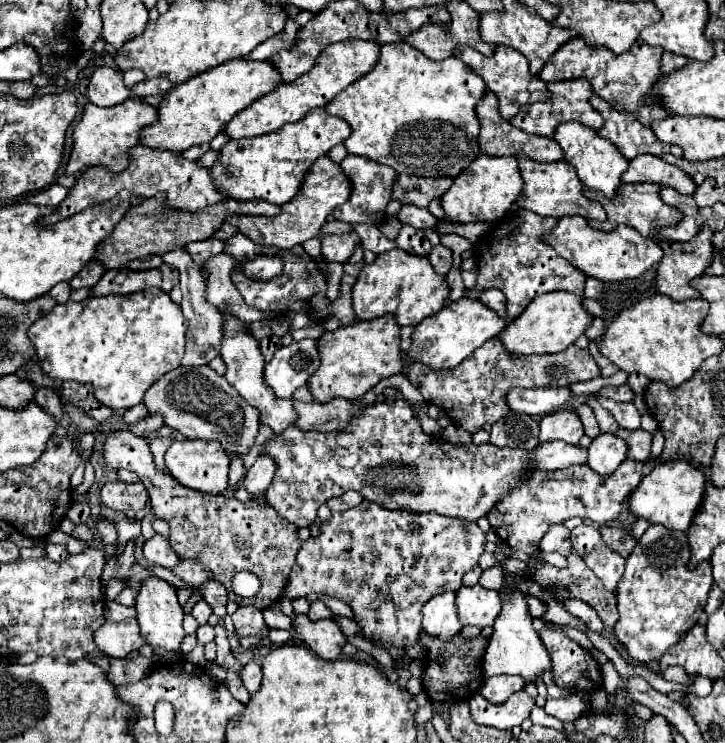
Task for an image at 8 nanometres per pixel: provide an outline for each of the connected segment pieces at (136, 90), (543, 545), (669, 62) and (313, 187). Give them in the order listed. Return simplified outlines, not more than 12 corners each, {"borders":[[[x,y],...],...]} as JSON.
{"borders":[[[164,77],[144,79],[132,87],[134,97],[158,95],[174,85]],[[552,525],[540,541],[542,553],[564,553],[572,549],[570,531]],[[662,53],[660,71],[672,73],[688,63],[682,55]],[[316,159],[276,217],[226,219],[260,245],[290,249],[318,237],[348,199],[348,179]]]}

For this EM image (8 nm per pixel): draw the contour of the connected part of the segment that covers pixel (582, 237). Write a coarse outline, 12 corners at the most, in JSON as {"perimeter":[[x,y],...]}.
{"perimeter":[[584,217],[542,235],[560,257],[598,281],[640,277],[662,247],[618,225]]}

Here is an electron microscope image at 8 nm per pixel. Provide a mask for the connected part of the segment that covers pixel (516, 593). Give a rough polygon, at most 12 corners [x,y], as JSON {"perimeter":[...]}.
{"perimeter":[[516,575],[498,589],[502,611],[484,677],[536,683],[552,669]]}

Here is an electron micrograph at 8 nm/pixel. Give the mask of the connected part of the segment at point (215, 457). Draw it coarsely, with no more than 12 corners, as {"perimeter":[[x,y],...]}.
{"perimeter":[[176,441],[166,469],[188,489],[222,495],[230,459],[218,443]]}

